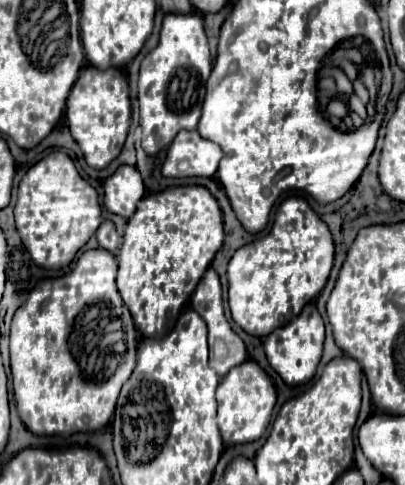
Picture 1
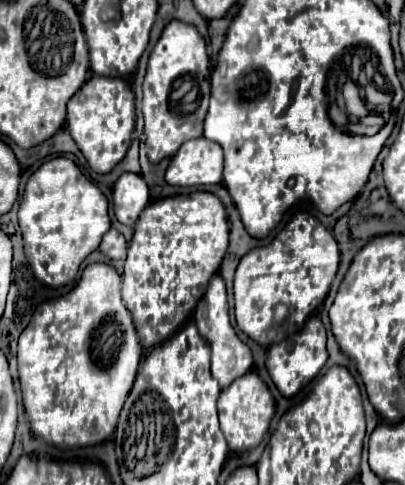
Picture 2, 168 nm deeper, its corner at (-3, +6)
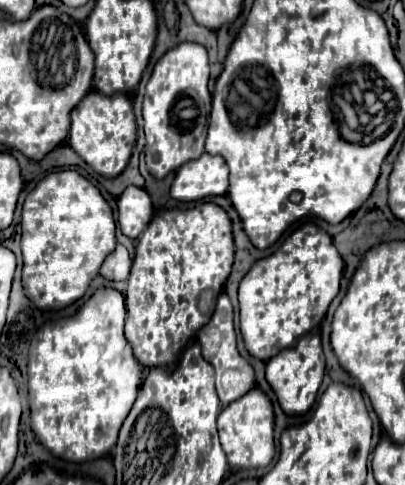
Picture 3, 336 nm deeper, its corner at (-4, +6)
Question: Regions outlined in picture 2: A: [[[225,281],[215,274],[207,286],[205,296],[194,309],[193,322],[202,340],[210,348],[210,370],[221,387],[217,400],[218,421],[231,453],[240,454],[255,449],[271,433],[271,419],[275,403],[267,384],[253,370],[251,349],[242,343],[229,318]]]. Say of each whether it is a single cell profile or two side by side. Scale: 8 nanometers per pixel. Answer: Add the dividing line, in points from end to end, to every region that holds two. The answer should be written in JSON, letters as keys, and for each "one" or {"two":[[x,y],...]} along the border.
{"A":{"two":[[252,370],[236,379],[221,390]]}}

